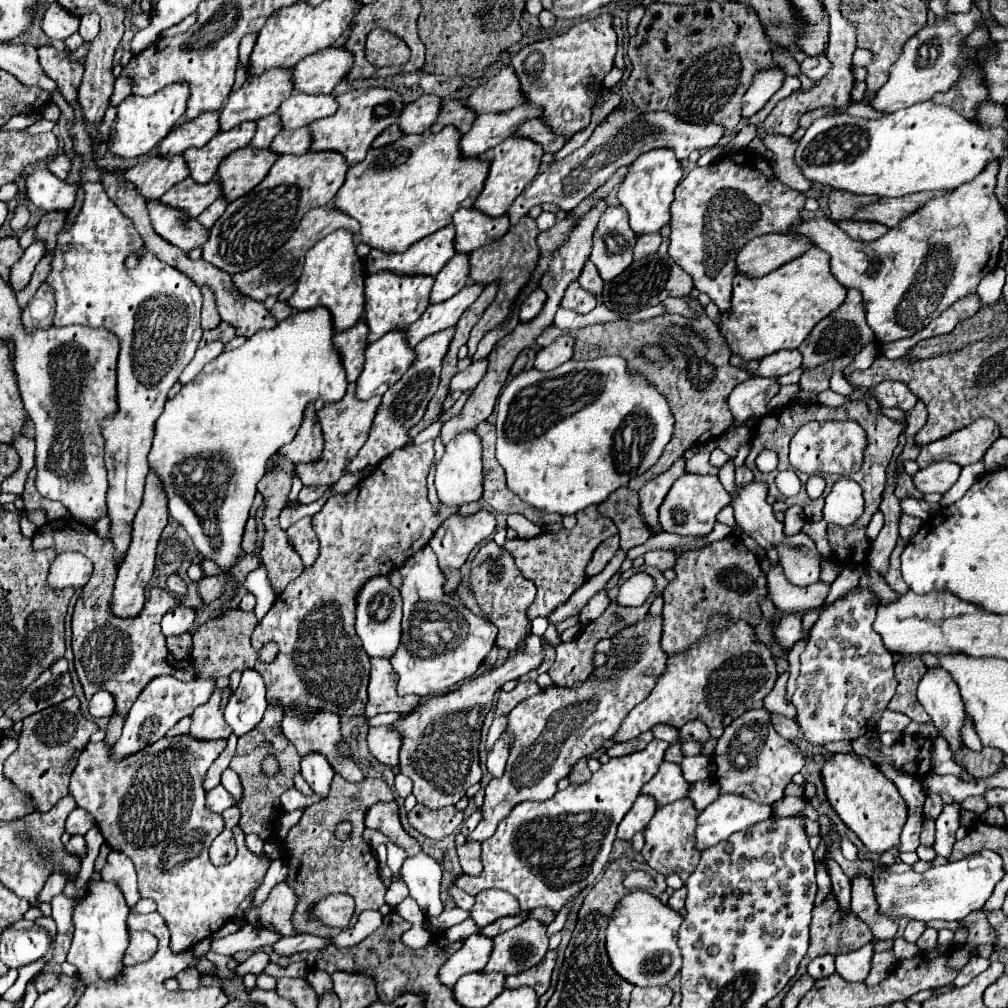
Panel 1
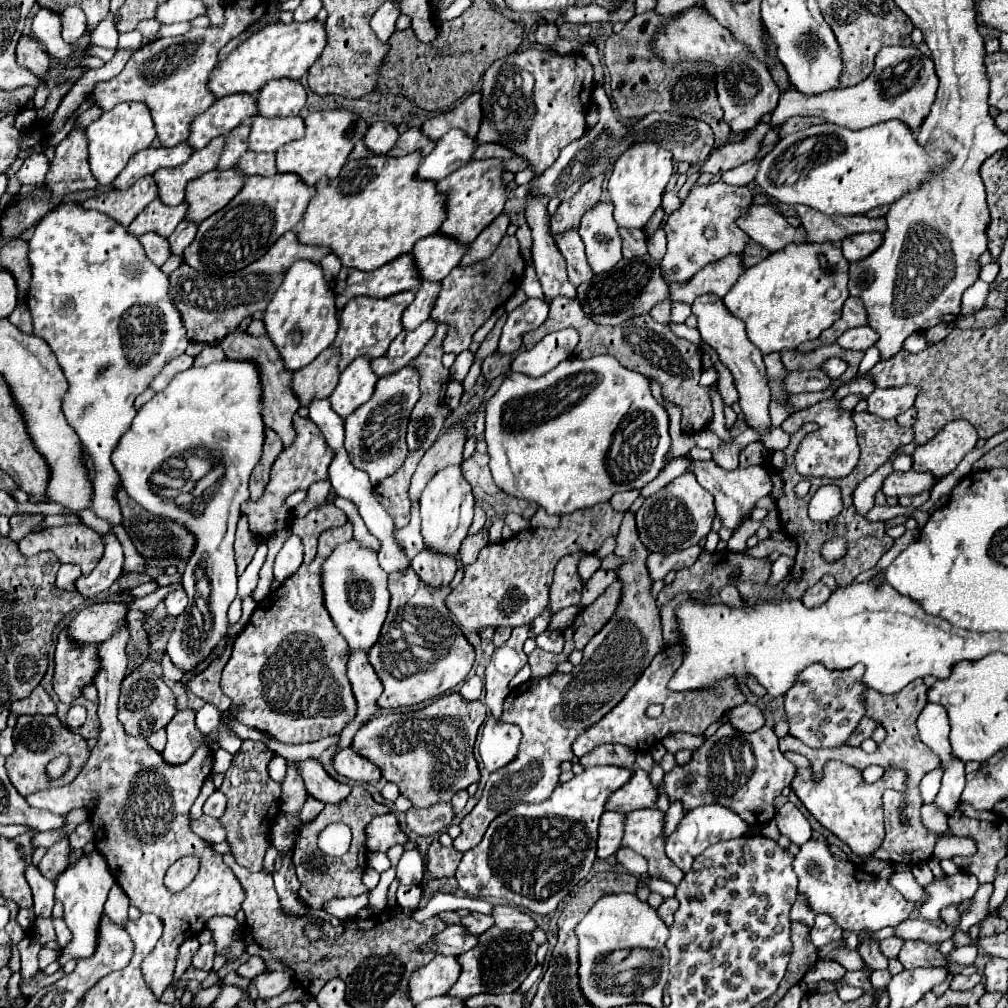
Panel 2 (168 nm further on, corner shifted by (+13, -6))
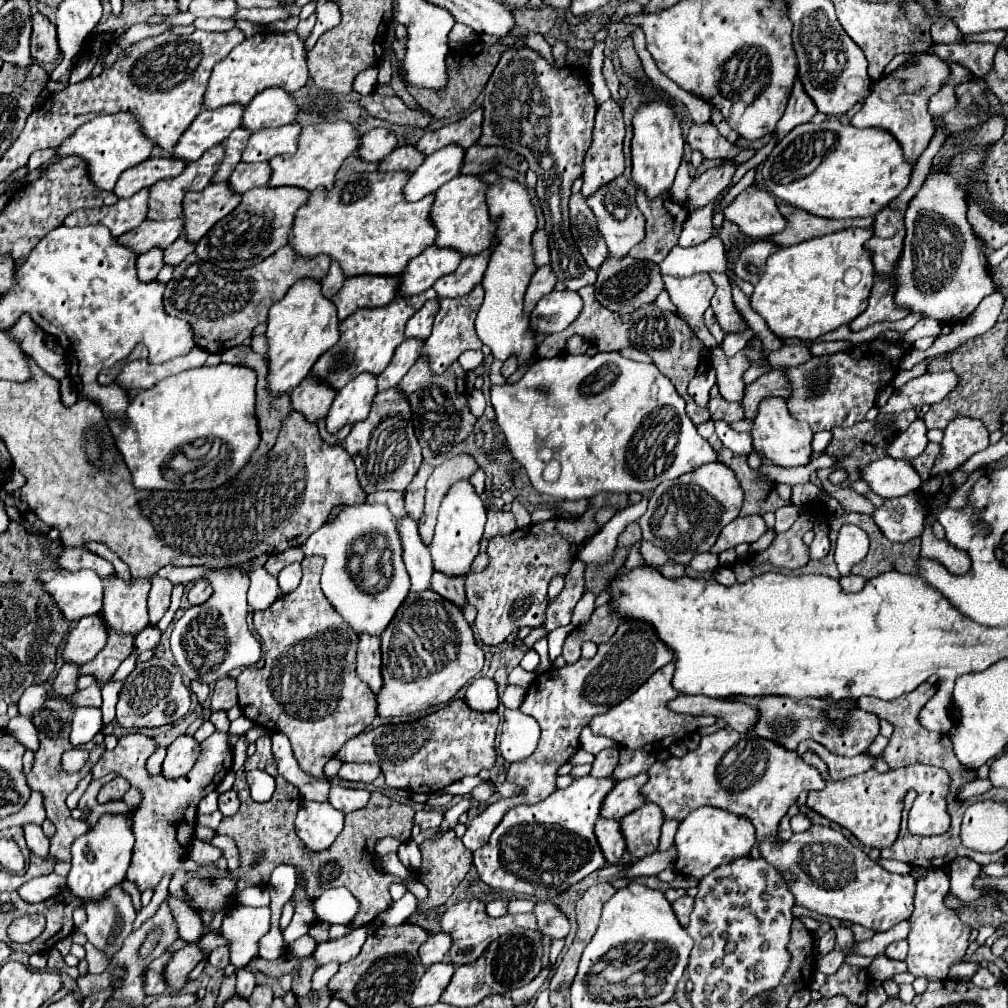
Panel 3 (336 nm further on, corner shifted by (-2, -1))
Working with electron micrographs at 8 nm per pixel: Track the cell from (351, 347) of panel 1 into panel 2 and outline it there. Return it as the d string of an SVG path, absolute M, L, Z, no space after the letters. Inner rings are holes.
M328 347L310 365L294 373L292 389L300 399L300 405L308 405L314 399L330 397L340 379L340 349Z

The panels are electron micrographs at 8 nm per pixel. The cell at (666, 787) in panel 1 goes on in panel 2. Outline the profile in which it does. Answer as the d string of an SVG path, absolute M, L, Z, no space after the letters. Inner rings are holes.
M636 769L632 779L624 787L620 787L612 795L612 799L606 801L606 809L630 813L630 811L636 811L636 809L654 807L656 799L658 799L656 787L652 785L648 773L642 771L642 769Z

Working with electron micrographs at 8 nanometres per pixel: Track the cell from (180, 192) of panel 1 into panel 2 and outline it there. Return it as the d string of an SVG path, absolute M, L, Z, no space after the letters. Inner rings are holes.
M154 199L128 227L128 231L136 237L148 233L148 231L156 231L162 237L172 235L172 231L176 229L176 225L186 217L188 205L180 203L176 207L168 207L164 203L160 203L160 199Z

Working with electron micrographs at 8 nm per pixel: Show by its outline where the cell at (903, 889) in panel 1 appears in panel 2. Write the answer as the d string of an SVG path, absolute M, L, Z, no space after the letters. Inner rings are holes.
M966 871L946 875L944 879L934 879L930 885L924 887L926 901L918 907L920 917L930 923L938 923L942 927L944 921L940 917L940 911L950 905L958 907L960 903L972 899L978 887L980 887L978 879Z

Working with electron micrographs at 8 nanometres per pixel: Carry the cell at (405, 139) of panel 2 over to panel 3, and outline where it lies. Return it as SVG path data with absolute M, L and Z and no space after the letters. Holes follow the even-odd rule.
M401 146L379 162L377 172L411 172L417 166L421 166L421 162L423 154L419 154L415 146Z

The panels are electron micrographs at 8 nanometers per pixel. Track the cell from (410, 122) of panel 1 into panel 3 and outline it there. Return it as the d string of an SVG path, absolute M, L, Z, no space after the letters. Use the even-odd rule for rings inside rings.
M375 128L361 138L357 154L365 162L381 162L395 148L395 144L395 134L391 134L387 128Z

